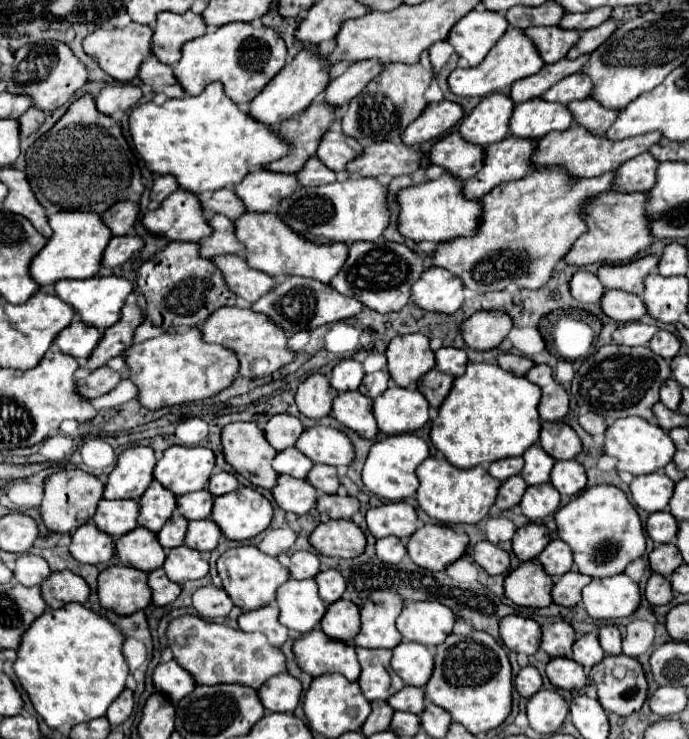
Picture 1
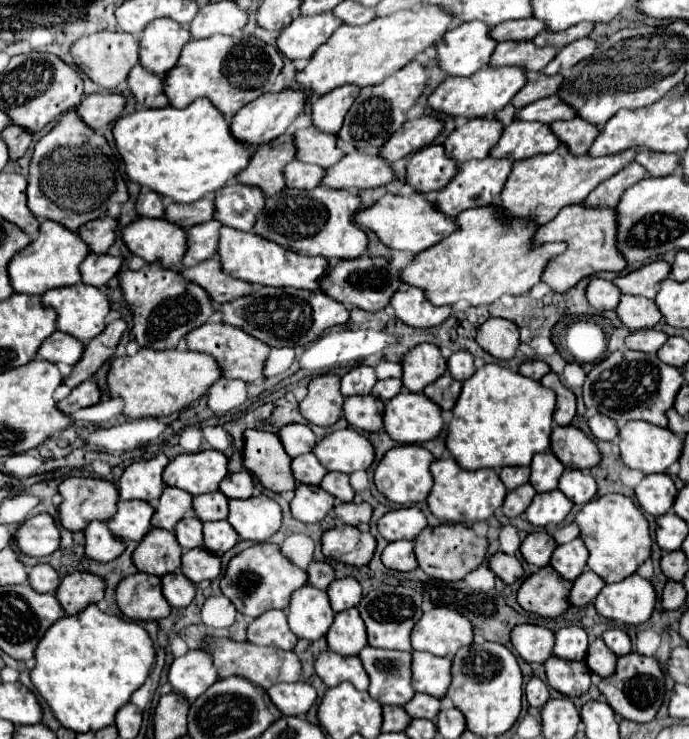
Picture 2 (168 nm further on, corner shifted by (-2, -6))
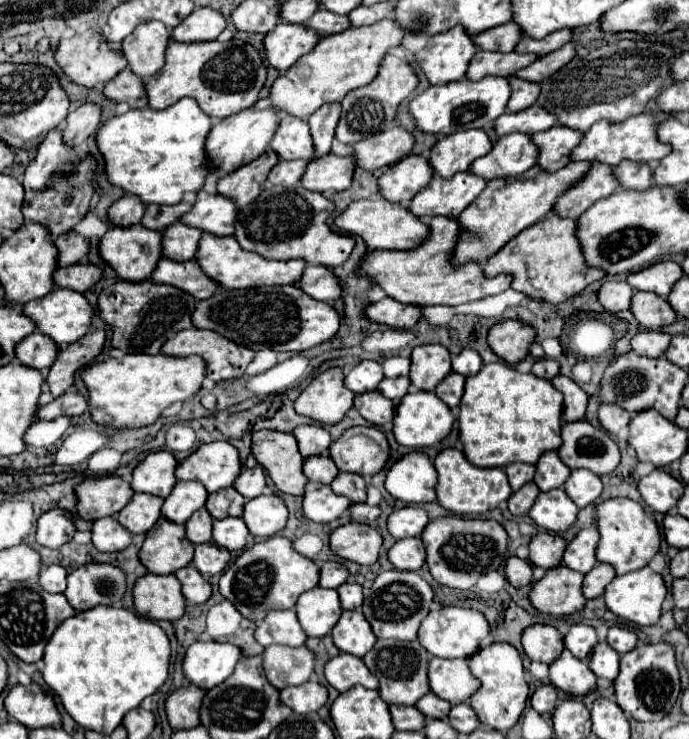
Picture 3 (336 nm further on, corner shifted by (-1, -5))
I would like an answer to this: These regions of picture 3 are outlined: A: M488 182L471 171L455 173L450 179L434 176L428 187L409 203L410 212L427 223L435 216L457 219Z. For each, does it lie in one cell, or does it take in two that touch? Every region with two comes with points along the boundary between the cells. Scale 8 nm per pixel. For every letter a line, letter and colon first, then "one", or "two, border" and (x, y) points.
A: one

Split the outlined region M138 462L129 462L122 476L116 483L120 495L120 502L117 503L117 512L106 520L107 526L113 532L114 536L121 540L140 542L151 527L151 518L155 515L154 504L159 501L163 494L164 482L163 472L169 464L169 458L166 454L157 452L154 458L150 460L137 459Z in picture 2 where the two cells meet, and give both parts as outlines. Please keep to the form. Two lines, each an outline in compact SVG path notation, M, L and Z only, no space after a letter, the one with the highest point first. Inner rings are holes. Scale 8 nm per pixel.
M157 452L150 460L139 458L137 461L129 462L116 483L120 501L137 499L155 504L163 494L162 475L170 460L166 454Z
M126 500L118 502L116 510L106 524L117 538L138 543L152 528L154 504L144 500Z

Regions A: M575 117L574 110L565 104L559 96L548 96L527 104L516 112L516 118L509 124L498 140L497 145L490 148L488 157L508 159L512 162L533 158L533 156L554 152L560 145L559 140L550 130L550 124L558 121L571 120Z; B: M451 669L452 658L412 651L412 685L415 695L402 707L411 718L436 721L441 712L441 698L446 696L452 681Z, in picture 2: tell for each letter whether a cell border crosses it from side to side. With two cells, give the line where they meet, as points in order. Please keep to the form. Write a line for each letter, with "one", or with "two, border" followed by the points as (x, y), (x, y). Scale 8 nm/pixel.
A: two, border (515, 119), (538, 121), (549, 125)
B: two, border (415, 693), (428, 693), (440, 699)

